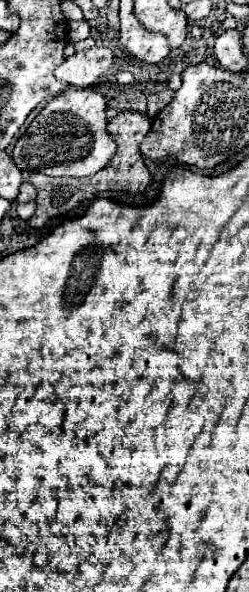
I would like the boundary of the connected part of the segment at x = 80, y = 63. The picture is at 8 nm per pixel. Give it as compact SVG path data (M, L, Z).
M93 46L89 50L75 52L63 64L59 64L55 68L55 78L61 82L67 82L71 86L87 88L87 86L95 84L97 78L103 76L111 68L113 60L115 60L115 56L109 48Z

